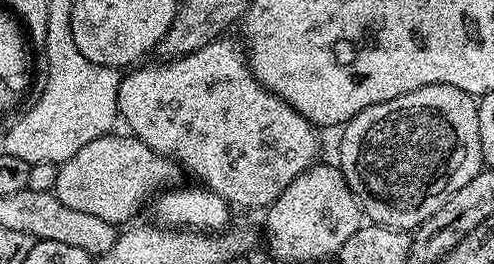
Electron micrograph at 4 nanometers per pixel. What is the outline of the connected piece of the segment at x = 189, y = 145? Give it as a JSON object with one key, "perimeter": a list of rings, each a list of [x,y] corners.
{"perimeter":[[[223,36],[217,42],[209,42],[204,48],[180,58],[158,60],[155,66],[142,64],[131,69],[118,89],[118,113],[121,121],[126,121],[125,129],[133,137],[148,144],[148,148],[156,153],[177,162],[189,177],[190,174],[194,177],[191,179],[216,192],[216,196],[230,203],[231,207],[269,208],[280,192],[300,176],[300,172],[315,165],[318,138],[314,134],[317,133],[300,112],[256,81],[250,71],[247,51],[228,39]]]}

